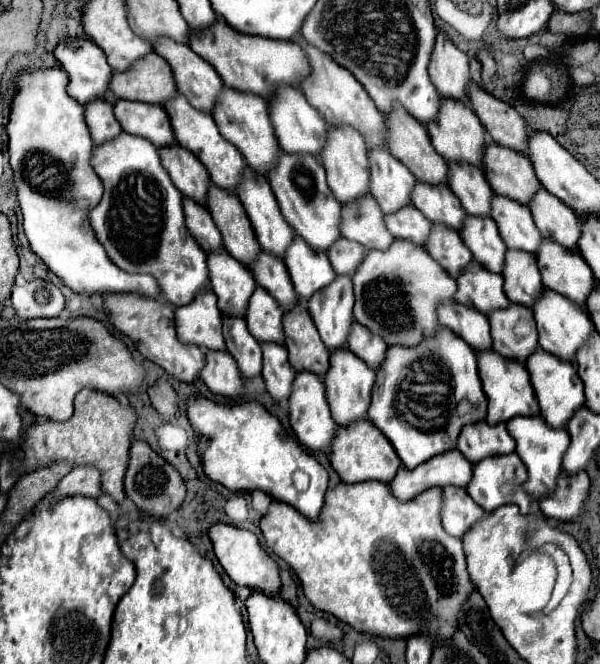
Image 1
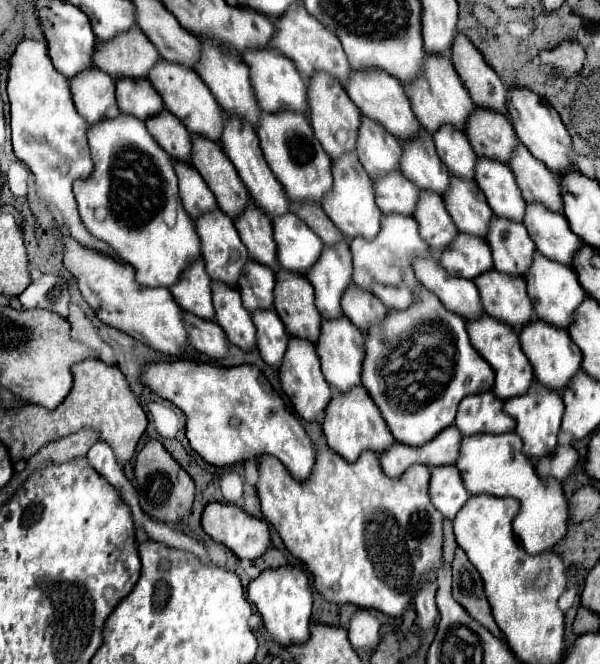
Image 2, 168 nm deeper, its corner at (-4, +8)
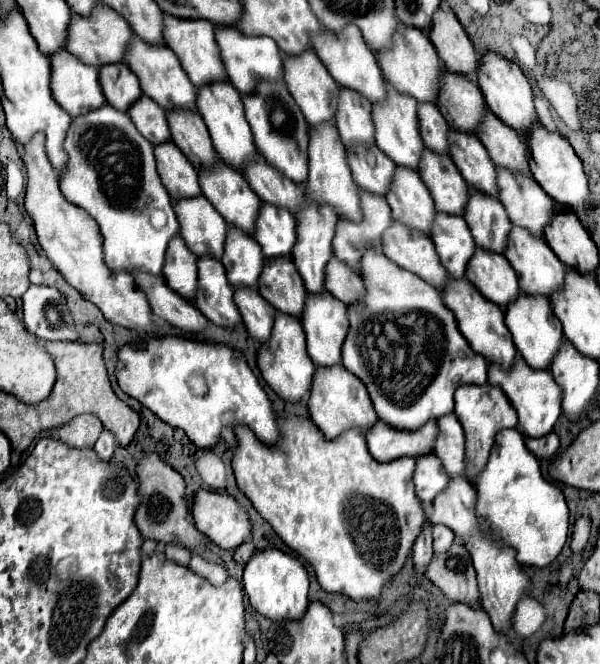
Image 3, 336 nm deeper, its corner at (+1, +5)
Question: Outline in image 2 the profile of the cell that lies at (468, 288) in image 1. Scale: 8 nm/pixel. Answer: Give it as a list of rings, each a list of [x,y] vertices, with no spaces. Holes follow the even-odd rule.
[[[457,232],[457,242],[453,242],[449,250],[441,252],[441,266],[453,276],[477,278],[479,274],[493,268],[487,240],[473,238],[473,234]]]

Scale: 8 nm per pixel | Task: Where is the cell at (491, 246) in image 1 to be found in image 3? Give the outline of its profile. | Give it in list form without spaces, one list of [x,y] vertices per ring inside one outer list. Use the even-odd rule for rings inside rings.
[[[428,149],[428,153],[424,153],[420,177],[428,185],[438,213],[464,217],[470,191],[450,157],[436,157],[436,153]]]

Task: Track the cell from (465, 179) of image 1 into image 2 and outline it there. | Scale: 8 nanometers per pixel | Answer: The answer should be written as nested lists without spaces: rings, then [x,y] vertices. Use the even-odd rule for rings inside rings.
[[[445,126],[445,130],[437,130],[437,134],[433,134],[433,140],[439,158],[453,176],[473,178],[477,154],[473,152],[463,130],[449,130],[449,126]]]

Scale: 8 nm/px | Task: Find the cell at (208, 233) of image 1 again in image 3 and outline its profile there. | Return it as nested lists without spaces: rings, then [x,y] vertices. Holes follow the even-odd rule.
[[[174,143],[156,145],[156,163],[160,179],[164,181],[164,187],[168,189],[172,201],[202,195],[196,169],[188,165],[188,159],[184,153],[180,153],[180,149],[176,149]]]

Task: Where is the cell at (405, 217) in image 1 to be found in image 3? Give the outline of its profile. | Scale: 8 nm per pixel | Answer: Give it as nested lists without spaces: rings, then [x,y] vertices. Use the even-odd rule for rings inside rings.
[[[376,145],[364,153],[356,153],[356,157],[348,153],[348,163],[360,189],[378,197],[386,197],[394,179],[396,165],[392,165],[392,161],[388,161],[388,157],[384,157]]]

